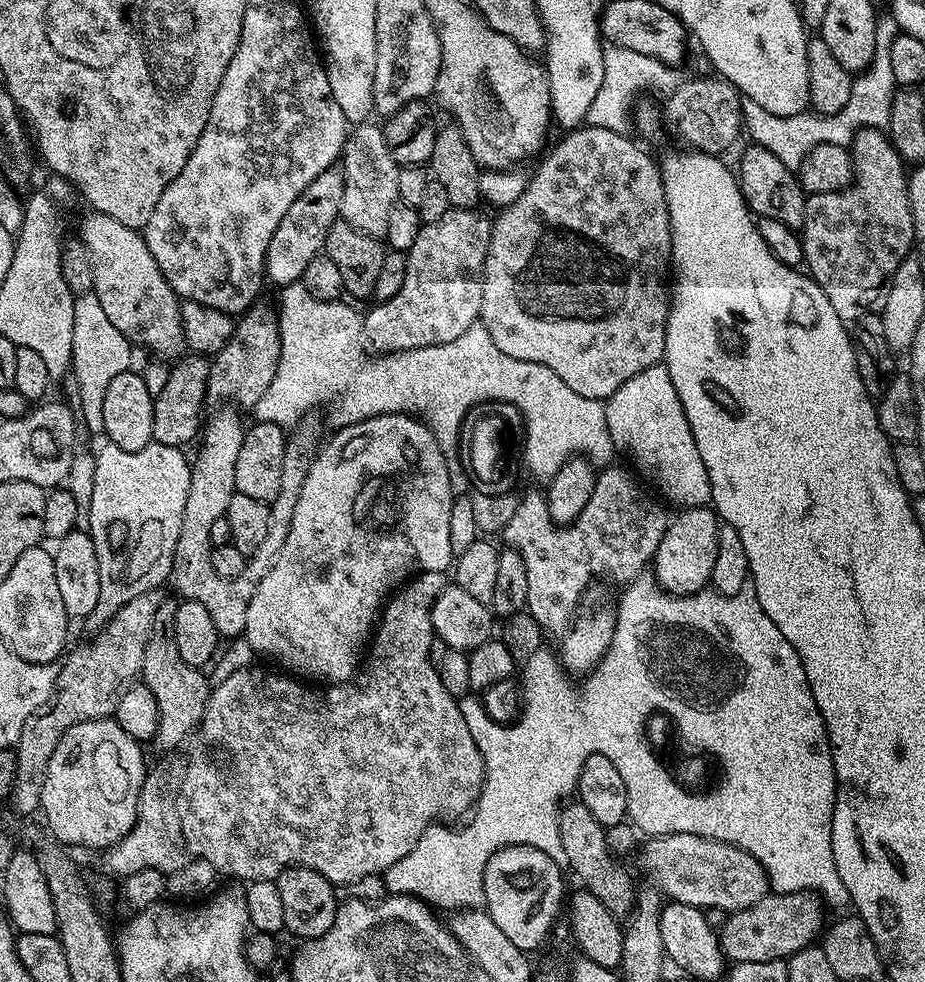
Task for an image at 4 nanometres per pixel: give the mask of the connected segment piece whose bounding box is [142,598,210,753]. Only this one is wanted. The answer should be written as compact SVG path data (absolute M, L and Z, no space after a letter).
M161 599L158 614L154 614L150 638L146 642L146 654L142 658L142 682L158 702L158 730L154 744L168 753L179 749L200 727L210 691L205 673L194 666L186 666L186 662L182 662L178 655L178 645L174 642L176 606L175 599Z

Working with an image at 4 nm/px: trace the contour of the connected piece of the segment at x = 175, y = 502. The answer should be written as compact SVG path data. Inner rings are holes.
M153 442L133 452L110 443L105 443L103 447L96 456L90 504L86 506L86 528L94 542L100 575L98 602L82 622L90 634L105 628L110 618L114 618L114 614L126 606L126 602L138 598L138 594L157 591L161 587L159 584L171 577L174 546L178 542L178 530L182 530L183 511L192 474L189 457L184 457L185 453L174 446Z

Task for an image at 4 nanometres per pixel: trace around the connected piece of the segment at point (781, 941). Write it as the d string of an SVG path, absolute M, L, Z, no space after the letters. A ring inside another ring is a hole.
M772 892L767 896L763 896L758 902L754 902L754 906L731 913L725 919L728 921L722 926L719 925L720 945L725 957L729 961L738 964L742 962L784 960L794 955L798 950L813 947L817 943L818 937L826 928L824 912L826 913L826 908L820 897L811 892Z

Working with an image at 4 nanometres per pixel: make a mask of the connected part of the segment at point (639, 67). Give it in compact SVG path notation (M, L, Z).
M607 47L603 56L601 89L587 111L585 123L589 127L627 133L628 126L630 128L632 124L634 97L646 89L662 96L669 95L682 82L682 76L679 76L678 72L677 67L664 64L660 59L650 58L649 55L635 53L625 47Z

